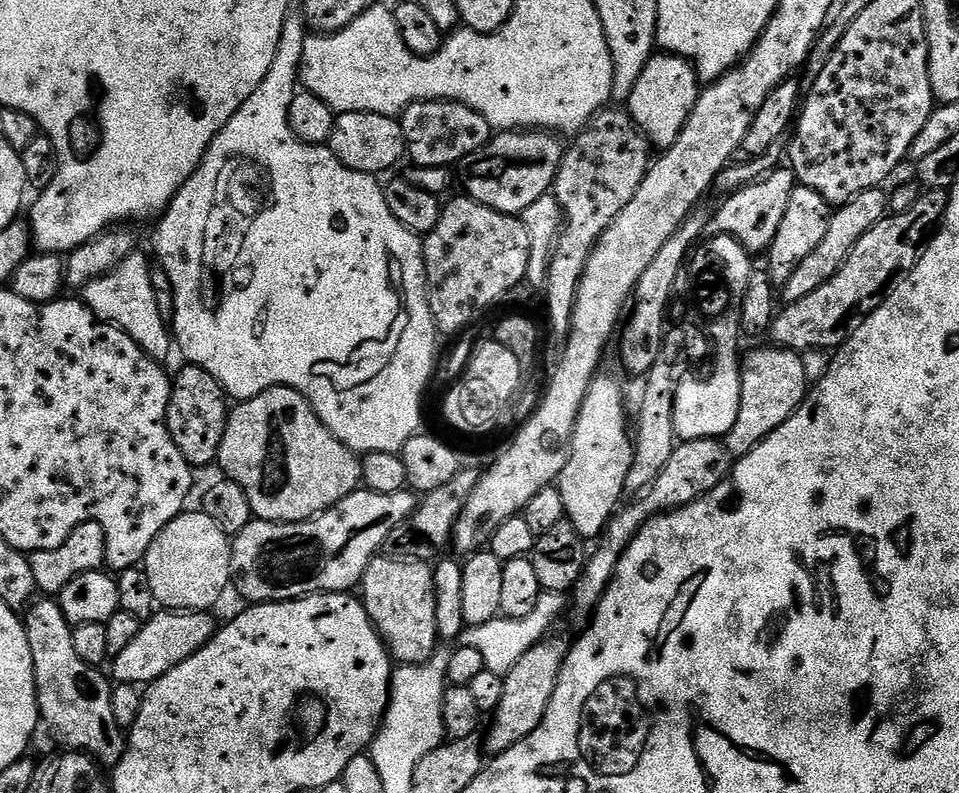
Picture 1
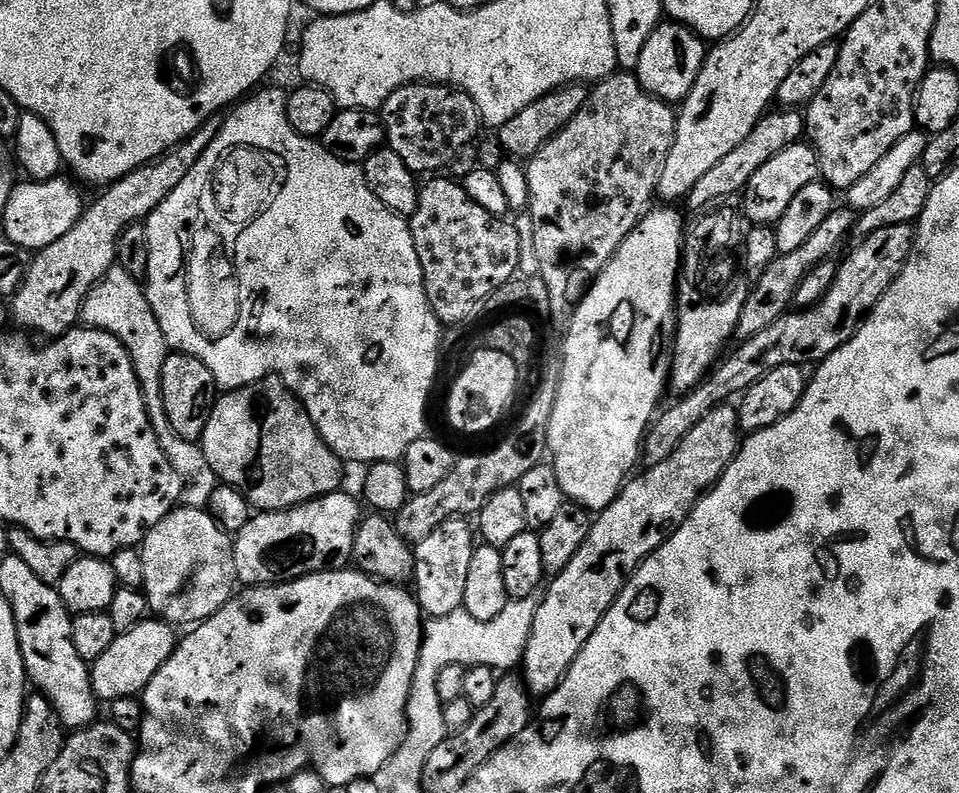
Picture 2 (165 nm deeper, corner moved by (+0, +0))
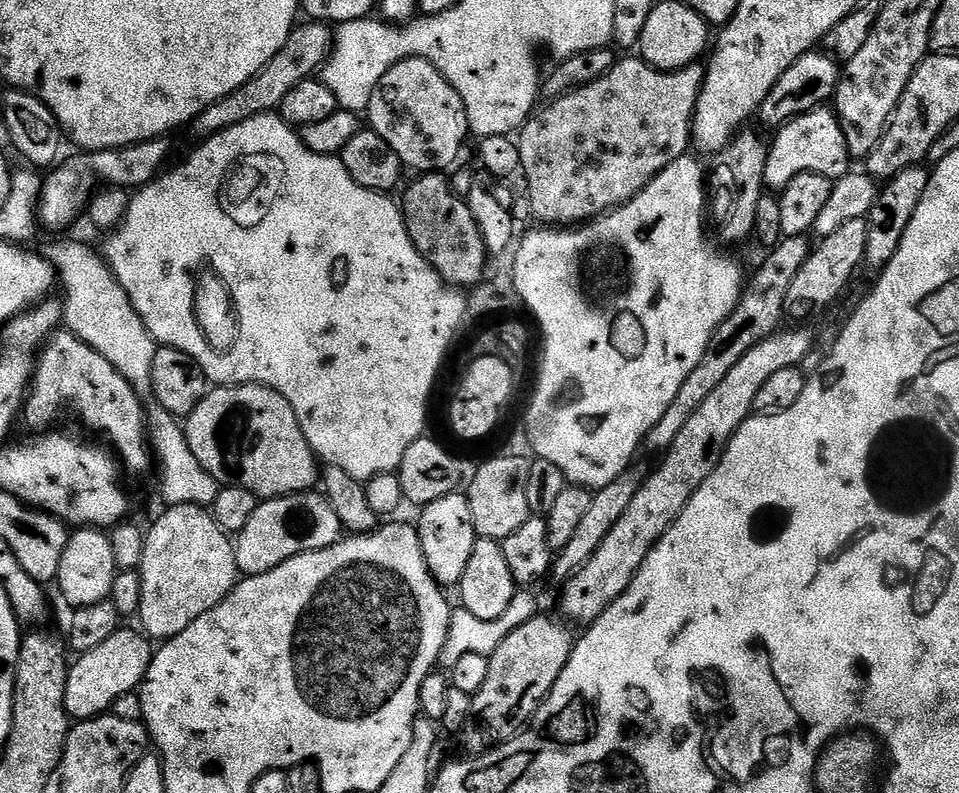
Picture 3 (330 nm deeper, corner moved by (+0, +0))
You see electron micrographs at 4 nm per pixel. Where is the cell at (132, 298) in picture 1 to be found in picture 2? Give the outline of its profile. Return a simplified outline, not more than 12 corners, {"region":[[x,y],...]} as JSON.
{"region":[[113,266],[84,299],[87,327],[114,334],[180,479],[207,509],[218,481],[199,443],[178,438],[162,402],[170,349],[145,285]]}

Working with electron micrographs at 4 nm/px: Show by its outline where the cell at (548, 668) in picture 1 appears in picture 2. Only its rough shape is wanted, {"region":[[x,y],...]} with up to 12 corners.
{"region":[[725,402],[633,475],[540,597],[524,687],[548,696],[626,581],[740,451]]}

